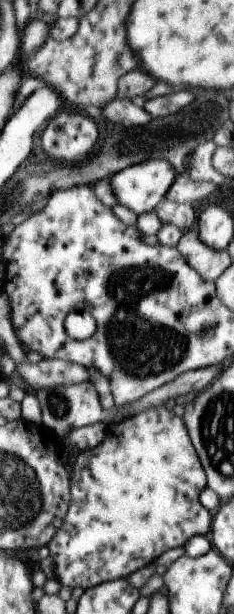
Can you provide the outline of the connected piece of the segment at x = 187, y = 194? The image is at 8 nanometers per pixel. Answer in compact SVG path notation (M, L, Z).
M187 170L176 172L172 186L166 191L164 200L175 203L198 202L206 196L212 201L217 199L218 186L210 181L190 180Z

